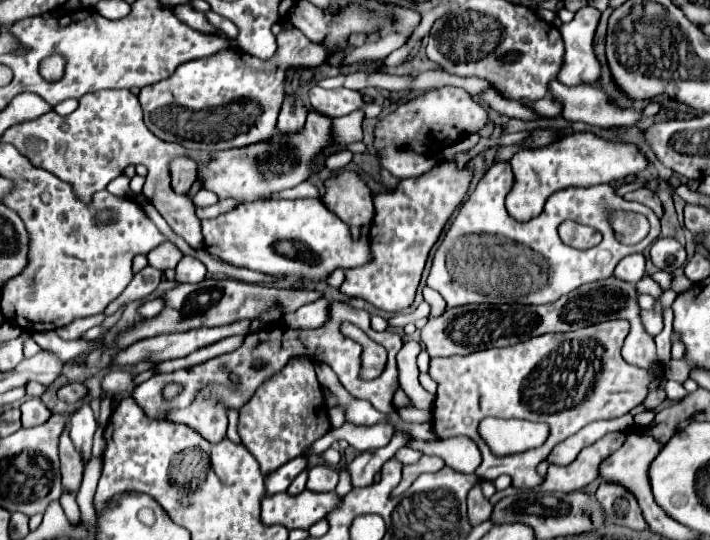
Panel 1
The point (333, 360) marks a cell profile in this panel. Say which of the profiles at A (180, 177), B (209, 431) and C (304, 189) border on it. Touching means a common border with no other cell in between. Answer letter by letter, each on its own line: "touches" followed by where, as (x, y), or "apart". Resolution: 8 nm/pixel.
A: apart
B: touches (187, 404)
C: apart

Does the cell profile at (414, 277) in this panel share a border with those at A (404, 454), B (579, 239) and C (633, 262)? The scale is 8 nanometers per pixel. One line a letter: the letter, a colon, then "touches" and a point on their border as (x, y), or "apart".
A: apart
B: apart
C: apart

